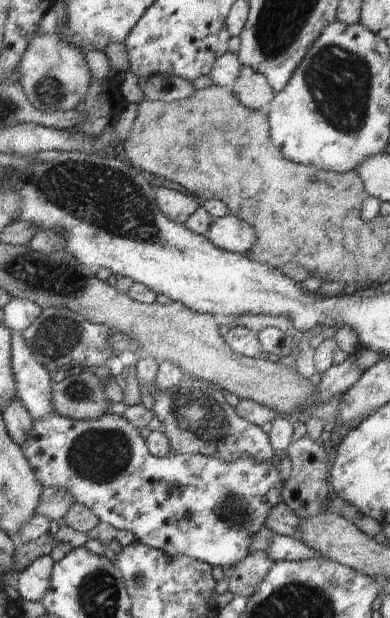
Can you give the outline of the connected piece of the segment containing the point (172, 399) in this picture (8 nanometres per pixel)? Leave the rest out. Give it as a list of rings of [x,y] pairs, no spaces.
[[[189,376],[178,388],[162,391],[154,385],[152,395],[156,399],[153,409],[161,421],[162,431],[168,435],[174,453],[200,454],[218,457],[224,461],[236,461],[248,456],[254,461],[272,461],[274,455],[270,438],[266,437],[258,427],[236,413],[224,399],[224,392],[210,381]]]

